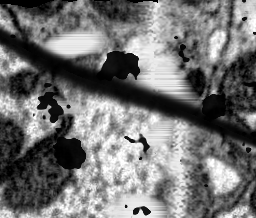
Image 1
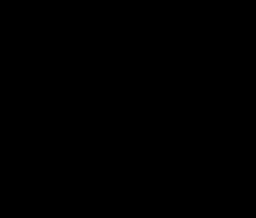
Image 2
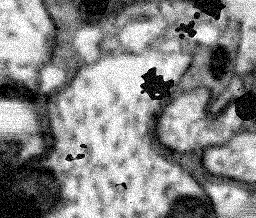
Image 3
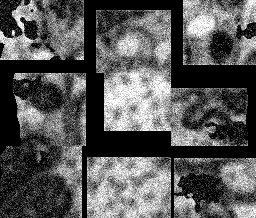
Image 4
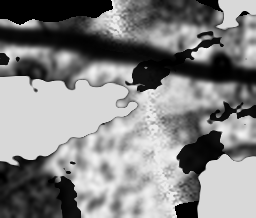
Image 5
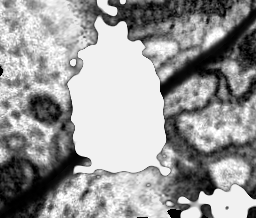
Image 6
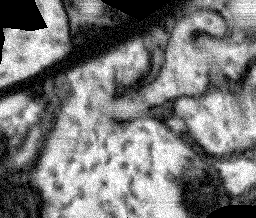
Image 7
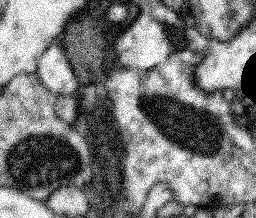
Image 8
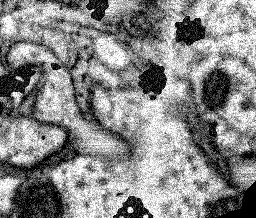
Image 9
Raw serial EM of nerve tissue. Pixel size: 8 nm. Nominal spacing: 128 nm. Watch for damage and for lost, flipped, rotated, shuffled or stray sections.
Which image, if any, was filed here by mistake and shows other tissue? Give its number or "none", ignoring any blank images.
8

